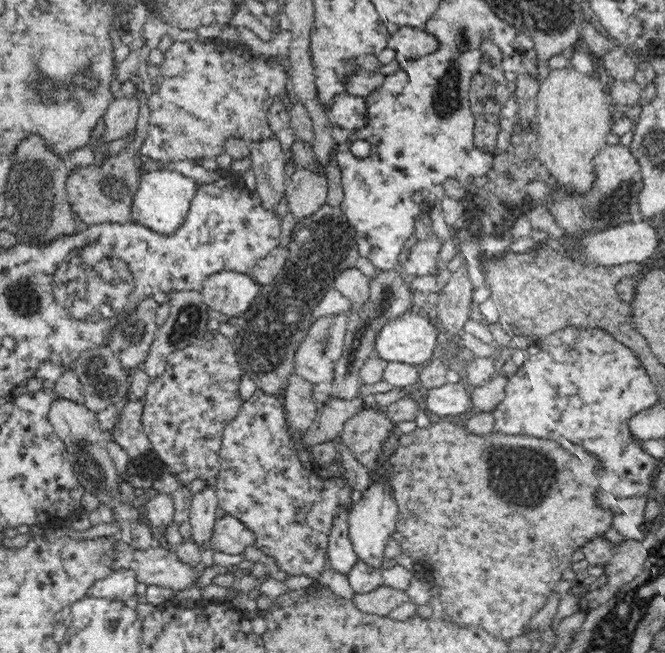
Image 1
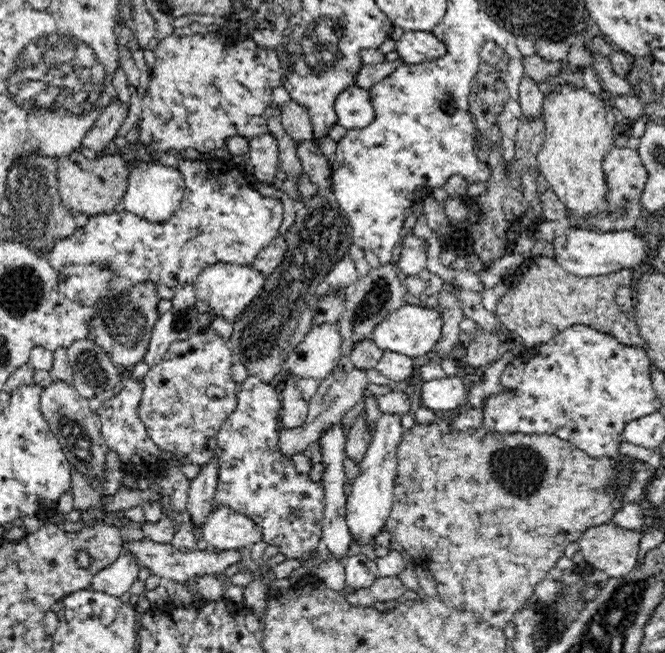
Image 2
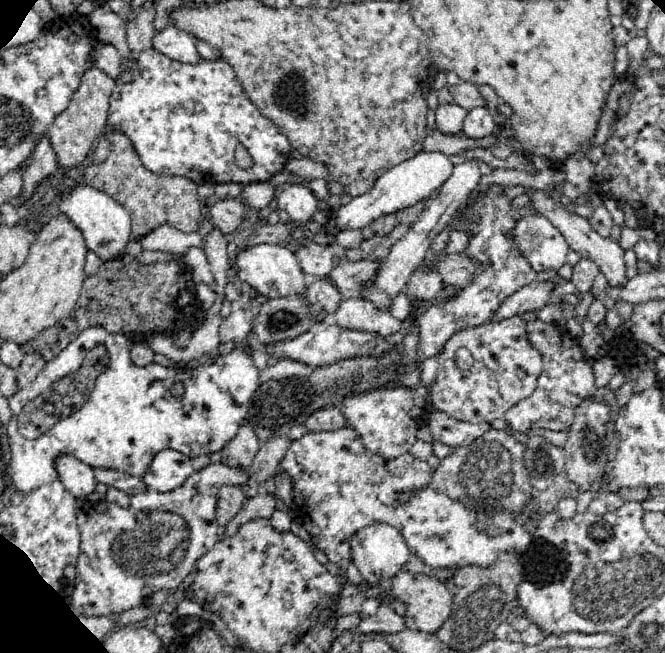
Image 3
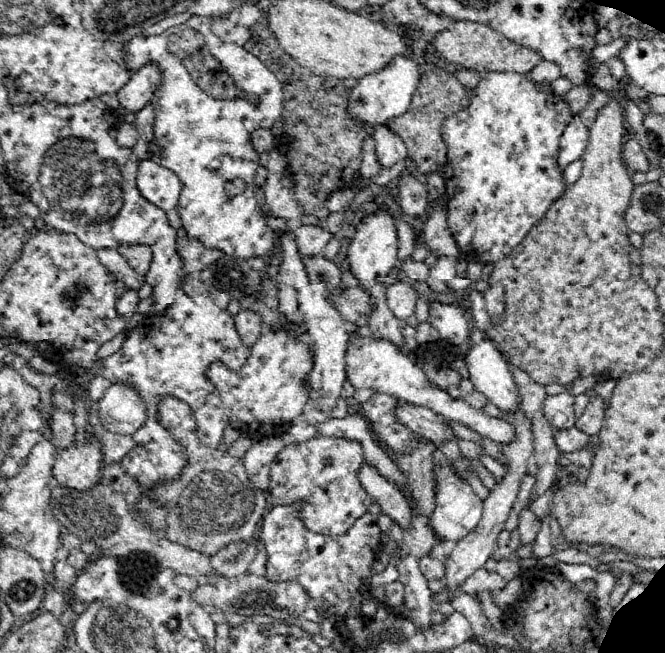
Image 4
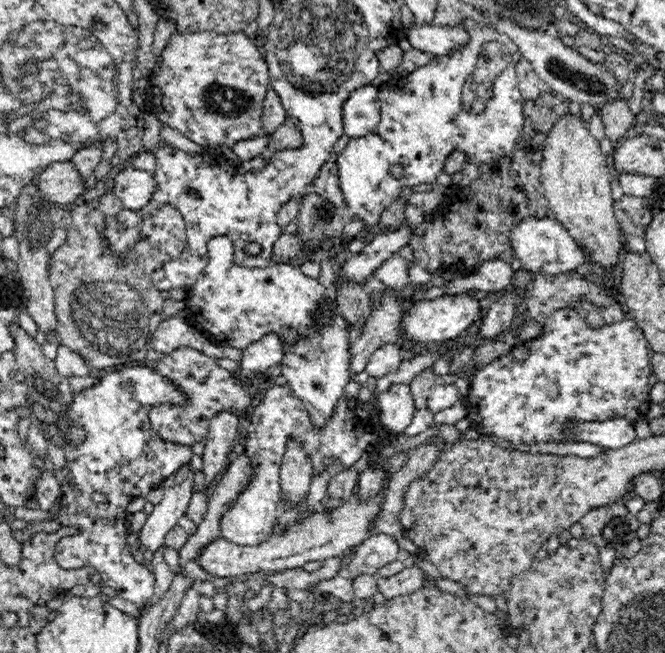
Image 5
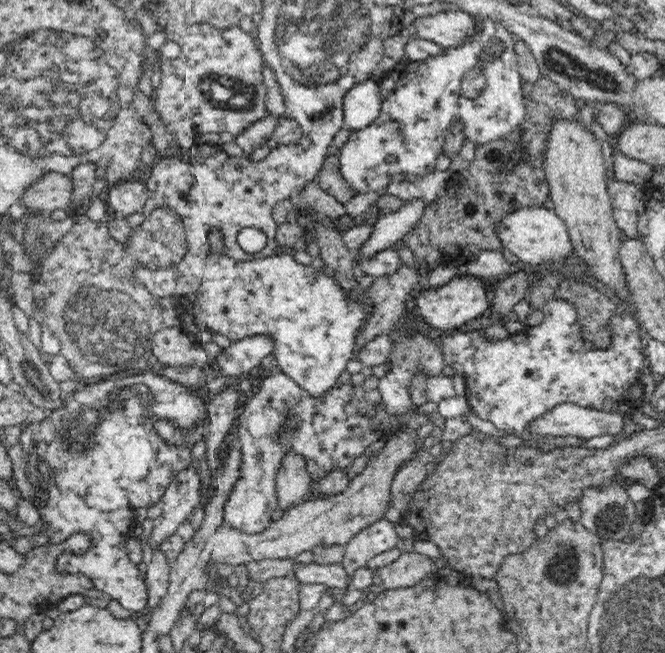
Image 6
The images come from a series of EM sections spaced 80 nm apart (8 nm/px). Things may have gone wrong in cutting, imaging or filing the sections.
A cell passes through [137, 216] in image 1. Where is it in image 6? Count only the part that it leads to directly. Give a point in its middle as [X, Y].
[129, 198]

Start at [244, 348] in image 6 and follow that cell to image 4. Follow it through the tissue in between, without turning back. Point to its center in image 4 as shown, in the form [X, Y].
[324, 325]

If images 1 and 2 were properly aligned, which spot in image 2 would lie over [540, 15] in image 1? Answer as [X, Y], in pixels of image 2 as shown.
[543, 22]

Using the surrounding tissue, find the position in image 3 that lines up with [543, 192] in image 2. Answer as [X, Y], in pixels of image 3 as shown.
[86, 286]

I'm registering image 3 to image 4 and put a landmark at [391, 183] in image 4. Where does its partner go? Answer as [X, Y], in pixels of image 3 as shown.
[200, 239]

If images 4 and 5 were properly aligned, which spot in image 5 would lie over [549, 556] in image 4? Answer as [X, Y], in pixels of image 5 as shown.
[254, 627]

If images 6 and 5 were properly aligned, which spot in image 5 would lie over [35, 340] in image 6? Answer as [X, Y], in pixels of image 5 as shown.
[35, 330]

